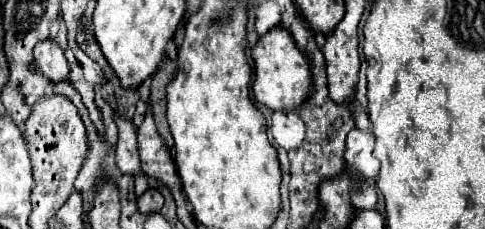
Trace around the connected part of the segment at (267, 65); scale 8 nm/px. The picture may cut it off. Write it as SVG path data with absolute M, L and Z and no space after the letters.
M283 26L273 28L267 36L259 38L257 46L253 46L251 50L251 56L255 60L255 82L253 82L255 100L273 112L299 110L313 90L313 82L311 82L313 78L311 78L309 60L299 50L289 30Z

